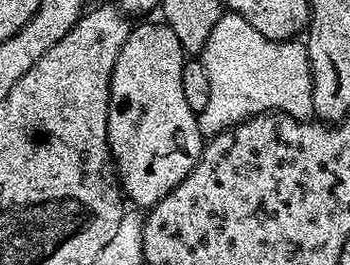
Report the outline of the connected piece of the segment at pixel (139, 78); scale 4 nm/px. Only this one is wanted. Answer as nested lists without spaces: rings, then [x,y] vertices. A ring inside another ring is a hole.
[[[159,23],[159,25],[141,25],[138,29],[137,26],[130,28],[129,37],[123,43],[113,63],[113,70],[109,75],[109,118],[107,119],[109,153],[113,156],[117,180],[123,190],[124,196],[128,198],[130,202],[133,200],[137,205],[152,207],[161,202],[184,177],[188,177],[189,174],[192,173],[197,165],[197,160],[200,159],[203,152],[203,138],[201,136],[198,114],[193,113],[191,107],[187,107],[187,99],[183,95],[183,67],[185,66],[186,60],[187,54],[178,36],[175,35],[175,32],[169,25],[166,23]]]

